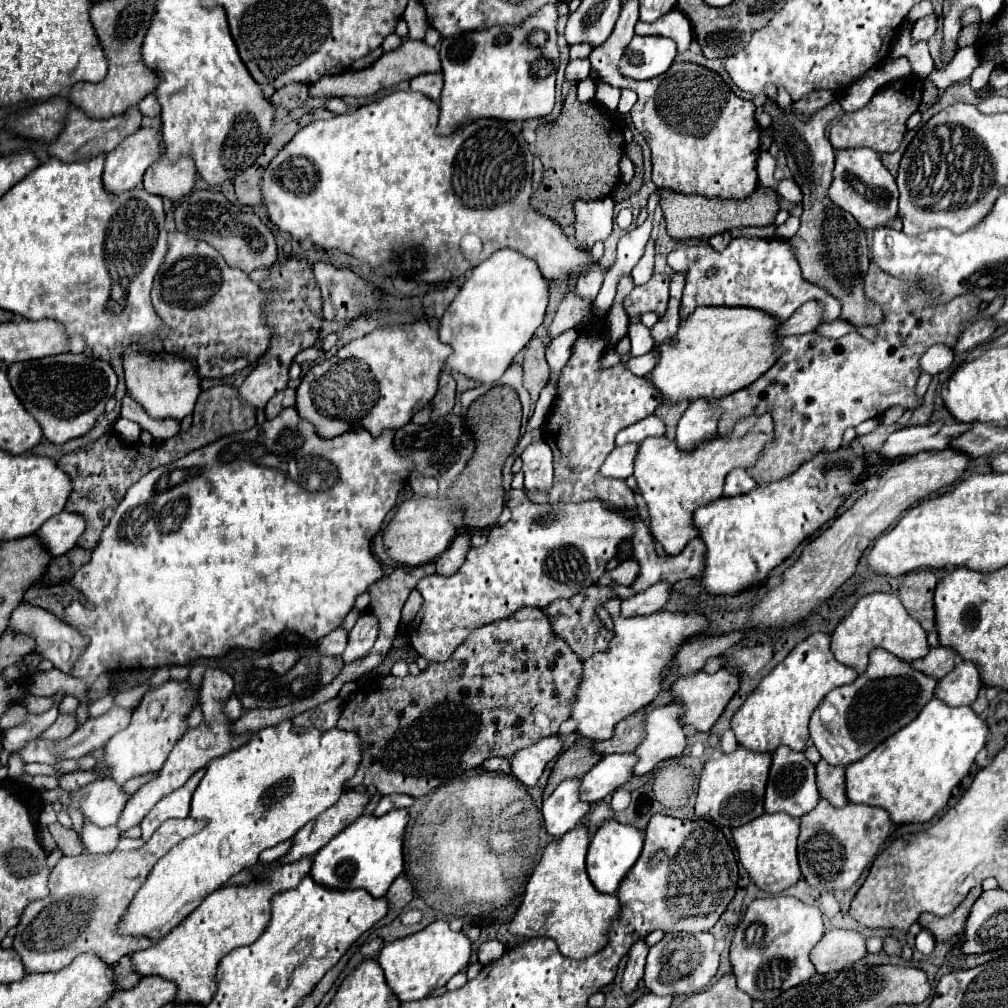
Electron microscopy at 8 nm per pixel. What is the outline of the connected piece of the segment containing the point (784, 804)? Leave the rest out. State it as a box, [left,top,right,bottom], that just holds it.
[765,746,819,818]

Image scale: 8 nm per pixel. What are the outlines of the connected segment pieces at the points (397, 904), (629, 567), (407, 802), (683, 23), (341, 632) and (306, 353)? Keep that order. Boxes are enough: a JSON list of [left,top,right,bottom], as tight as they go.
[[385,874,413,922],[597,560,639,586],[383,794,415,814],[635,8,693,52],[317,628,349,654],[293,346,323,364]]

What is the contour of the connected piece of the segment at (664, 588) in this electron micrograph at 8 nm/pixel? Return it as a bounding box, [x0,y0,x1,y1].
[621,582,673,618]

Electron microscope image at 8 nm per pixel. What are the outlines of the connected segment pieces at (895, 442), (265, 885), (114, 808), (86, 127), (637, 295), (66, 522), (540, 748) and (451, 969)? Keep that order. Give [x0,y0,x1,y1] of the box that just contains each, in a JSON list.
[[881,418,971,458],[133,858,311,1006],[75,778,129,826],[49,106,141,162],[623,274,669,318],[37,510,85,556],[511,736,563,786],[379,920,471,1002]]

